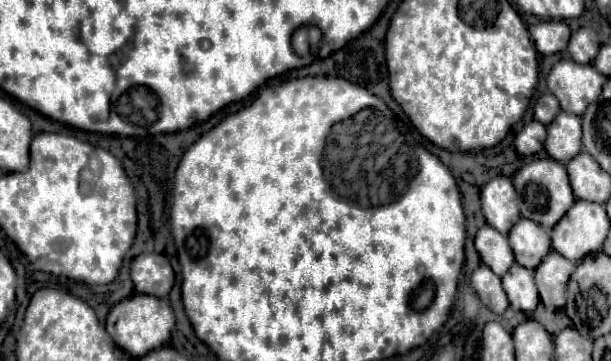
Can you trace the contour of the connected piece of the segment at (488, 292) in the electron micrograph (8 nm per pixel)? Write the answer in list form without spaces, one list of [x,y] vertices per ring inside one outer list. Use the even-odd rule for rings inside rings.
[[[478,266],[470,278],[470,284],[484,306],[488,306],[496,314],[504,314],[504,310],[508,308],[508,296],[500,284],[500,278],[488,266]]]

